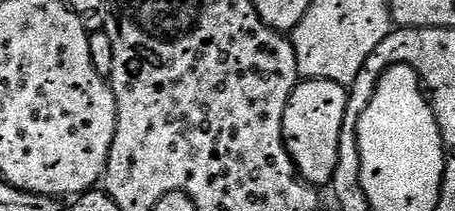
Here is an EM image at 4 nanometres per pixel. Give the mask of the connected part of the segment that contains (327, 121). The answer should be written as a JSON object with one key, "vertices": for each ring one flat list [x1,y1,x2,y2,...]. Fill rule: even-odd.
{"vertices":[[310,78,298,81,287,104,285,146,298,167,305,168,308,162,313,166,321,166,321,178,325,184,332,183,333,173,339,164,339,136,343,128,343,116,347,112,348,99,349,91,346,87,331,80],[297,118,306,118,309,126]]}

